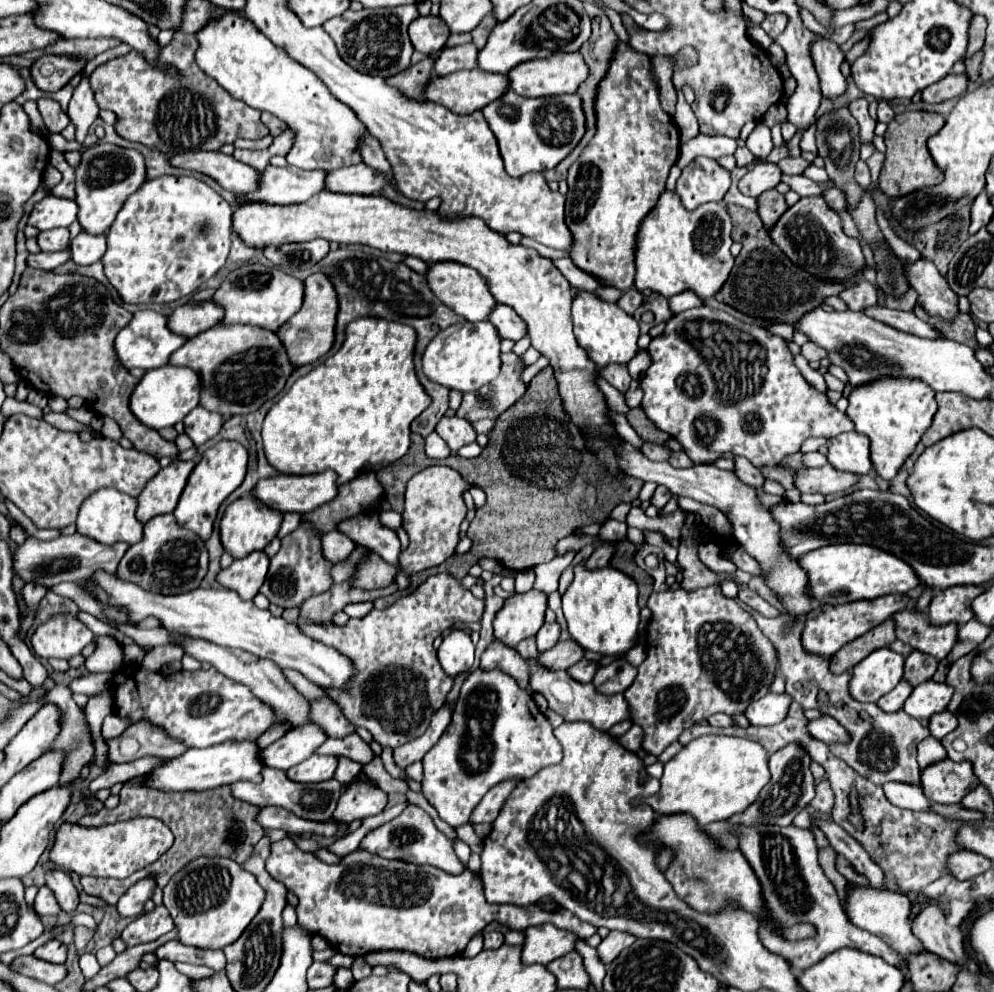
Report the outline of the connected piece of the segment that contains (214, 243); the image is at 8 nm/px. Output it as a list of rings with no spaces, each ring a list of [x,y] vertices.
[[[193,176],[147,180],[129,196],[107,232],[107,252],[101,258],[105,276],[129,304],[165,304],[193,294],[229,256],[231,216],[229,202]]]

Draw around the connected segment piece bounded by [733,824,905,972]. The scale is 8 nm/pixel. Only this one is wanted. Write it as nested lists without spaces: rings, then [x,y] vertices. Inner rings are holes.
[[[733,826],[733,836],[739,840],[739,848],[749,860],[751,868],[755,870],[757,878],[763,886],[763,898],[765,906],[769,908],[771,922],[761,924],[761,942],[765,948],[769,948],[775,954],[781,954],[787,958],[795,972],[801,972],[815,962],[823,960],[825,956],[833,954],[841,948],[855,948],[873,956],[883,958],[891,966],[901,966],[905,958],[895,952],[889,944],[885,944],[881,938],[869,934],[867,930],[861,930],[853,926],[843,910],[843,904],[835,892],[835,886],[827,880],[823,874],[819,862],[817,862],[817,846],[811,830],[797,828],[797,826]],[[793,922],[811,922],[817,928],[815,938],[799,940],[799,942],[787,942],[777,934],[779,926],[791,926]]]

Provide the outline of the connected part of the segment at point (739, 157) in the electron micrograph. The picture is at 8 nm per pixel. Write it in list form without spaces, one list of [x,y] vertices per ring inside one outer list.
[[[746,146],[738,147],[734,156],[737,162],[737,167],[740,168],[747,166],[755,159],[755,156],[750,152],[750,150]]]

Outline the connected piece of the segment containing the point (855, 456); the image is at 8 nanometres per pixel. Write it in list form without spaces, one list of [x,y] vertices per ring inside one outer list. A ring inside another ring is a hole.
[[[845,432],[829,440],[829,454],[827,460],[831,466],[843,472],[855,474],[869,474],[871,466],[871,452],[869,452],[869,438],[859,432]]]

